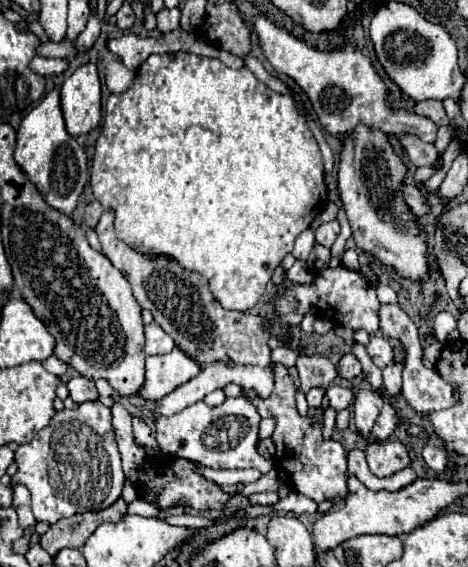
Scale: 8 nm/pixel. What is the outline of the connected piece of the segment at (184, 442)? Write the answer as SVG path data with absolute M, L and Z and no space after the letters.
M227 397L219 407L207 407L203 401L185 407L183 411L157 419L157 443L173 457L185 457L193 463L211 469L245 469L253 467L269 473L273 463L257 453L259 413L247 397Z

